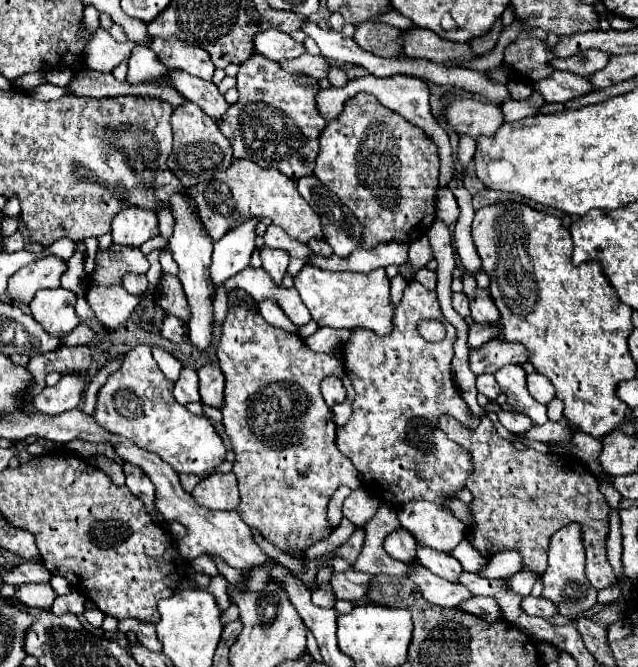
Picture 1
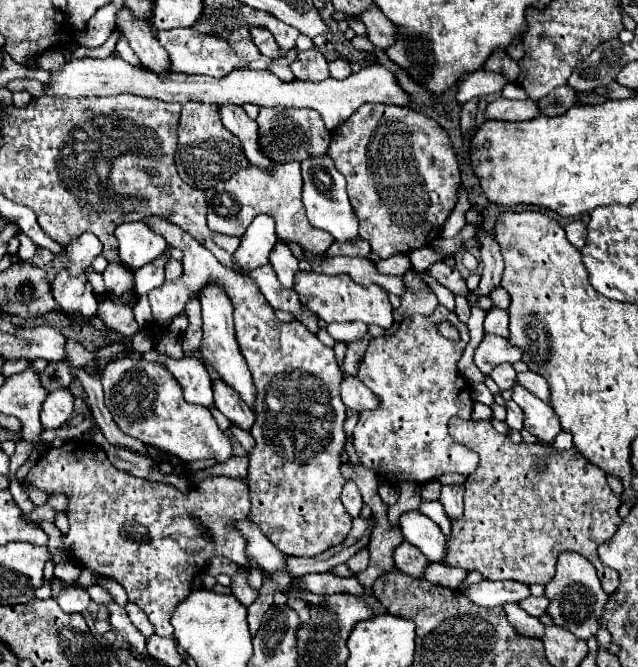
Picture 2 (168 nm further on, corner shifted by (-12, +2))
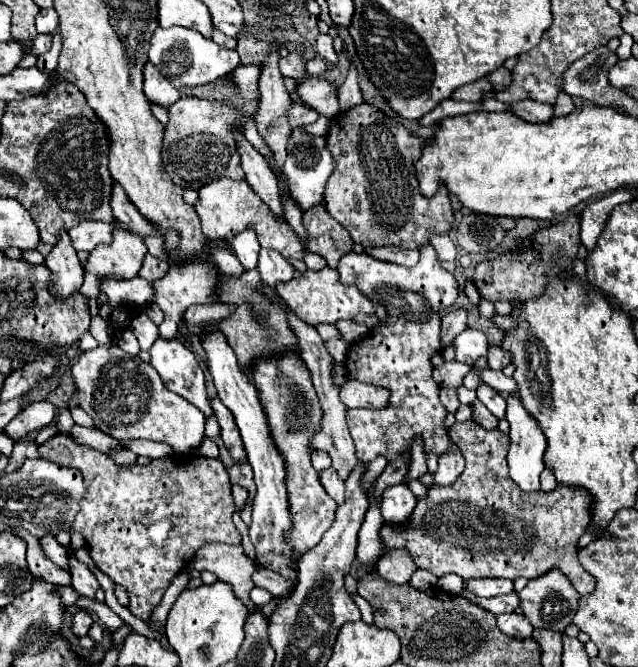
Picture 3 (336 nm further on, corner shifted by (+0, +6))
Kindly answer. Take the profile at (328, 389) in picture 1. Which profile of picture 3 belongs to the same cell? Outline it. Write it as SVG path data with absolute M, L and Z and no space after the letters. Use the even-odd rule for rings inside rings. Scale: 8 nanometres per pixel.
M346 381L340 391L340 399L346 407L366 407L384 409L388 405L390 393L384 387L374 387L360 381Z

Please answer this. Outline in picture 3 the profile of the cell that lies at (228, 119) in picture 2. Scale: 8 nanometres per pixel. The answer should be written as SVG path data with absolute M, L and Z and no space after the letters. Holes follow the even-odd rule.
M236 133L234 135L238 141L240 157L242 157L242 169L246 173L246 183L258 193L258 197L270 207L270 211L276 217L284 217L284 205L280 199L280 189L278 189L278 179L274 177L272 169L268 169L266 159L250 145L246 143L246 137Z

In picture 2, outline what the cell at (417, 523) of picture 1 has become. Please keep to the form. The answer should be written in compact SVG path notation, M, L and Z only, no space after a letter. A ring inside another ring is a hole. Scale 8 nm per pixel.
M444 485L440 493L440 503L448 515L448 519L460 519L464 513L464 503L462 503L462 493L464 487L454 487L454 485Z

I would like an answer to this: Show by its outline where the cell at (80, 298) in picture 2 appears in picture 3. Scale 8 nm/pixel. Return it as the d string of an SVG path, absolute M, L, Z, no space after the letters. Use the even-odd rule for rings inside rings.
M64 229L60 241L54 245L50 255L46 257L46 267L52 271L52 285L50 293L54 297L70 297L82 287L82 263L72 247L68 231Z

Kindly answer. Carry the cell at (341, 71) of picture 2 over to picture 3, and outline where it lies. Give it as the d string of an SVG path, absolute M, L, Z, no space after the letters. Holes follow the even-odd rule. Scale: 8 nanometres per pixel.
M314 57L314 59L306 61L306 73L308 73L310 77L322 75L324 69L326 69L326 65L324 65L324 59L322 59L322 57Z

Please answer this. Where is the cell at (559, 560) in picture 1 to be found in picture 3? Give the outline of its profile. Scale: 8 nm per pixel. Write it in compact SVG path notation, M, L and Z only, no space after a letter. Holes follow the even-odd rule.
M552 569L550 573L528 581L528 585L518 593L520 597L520 609L522 615L534 625L534 627L544 627L544 629L552 629L552 631L564 631L574 617L576 605L578 605L578 591L572 587L572 583L568 581L568 577L564 573L560 573L558 569Z

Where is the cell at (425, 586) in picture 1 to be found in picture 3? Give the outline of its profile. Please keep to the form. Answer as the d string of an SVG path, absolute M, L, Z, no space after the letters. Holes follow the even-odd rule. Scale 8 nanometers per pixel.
M474 579L466 583L466 589L474 591L480 597L496 597L496 595L512 593L514 585L510 579Z

